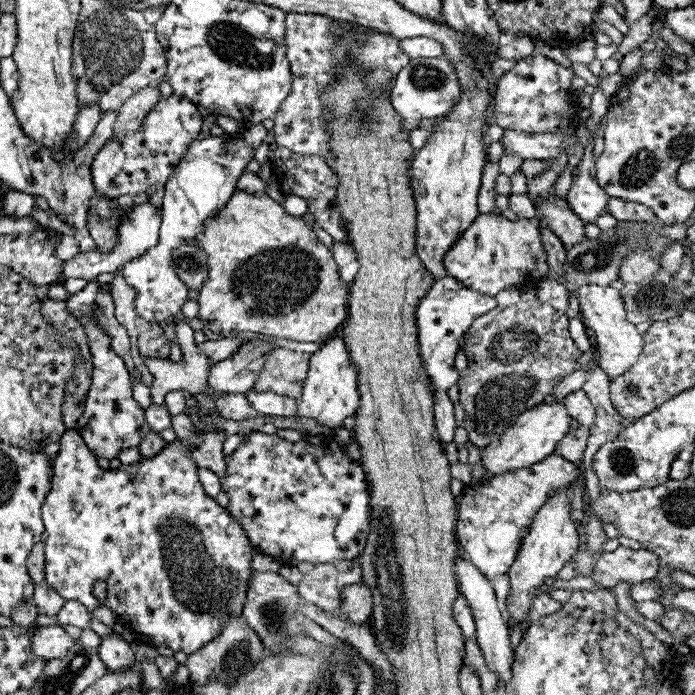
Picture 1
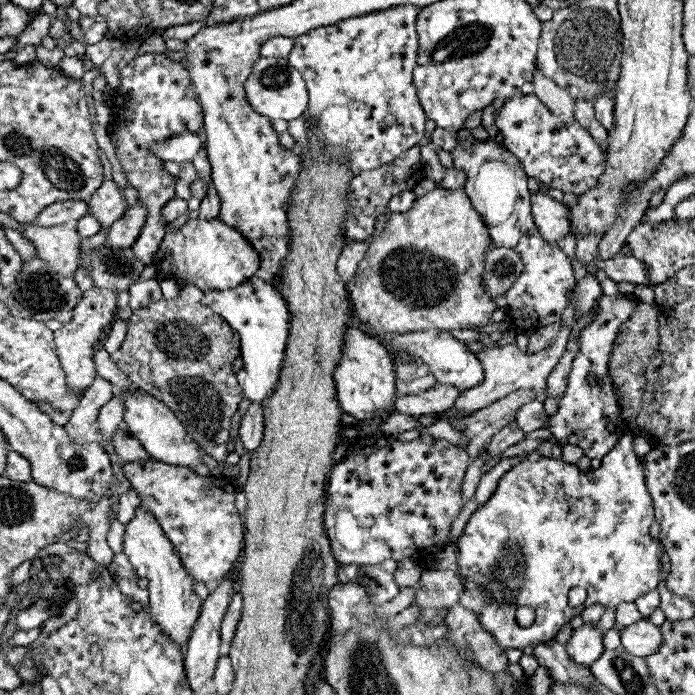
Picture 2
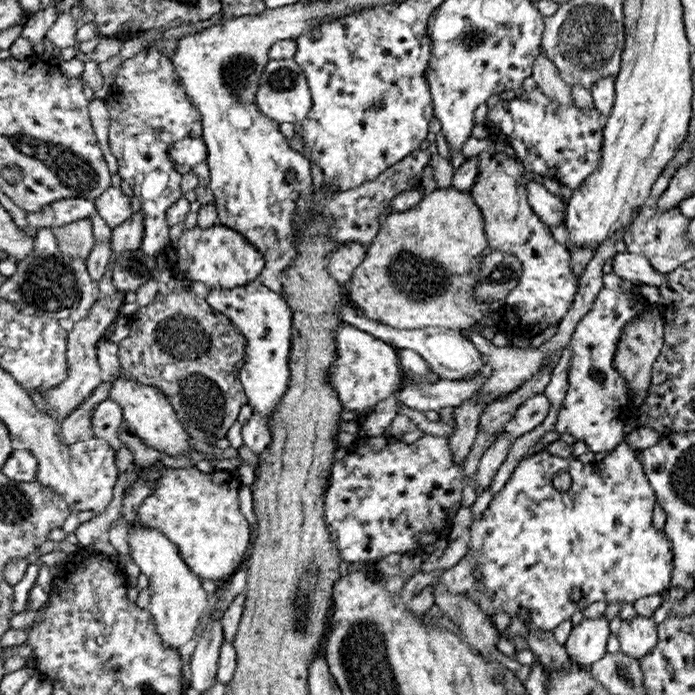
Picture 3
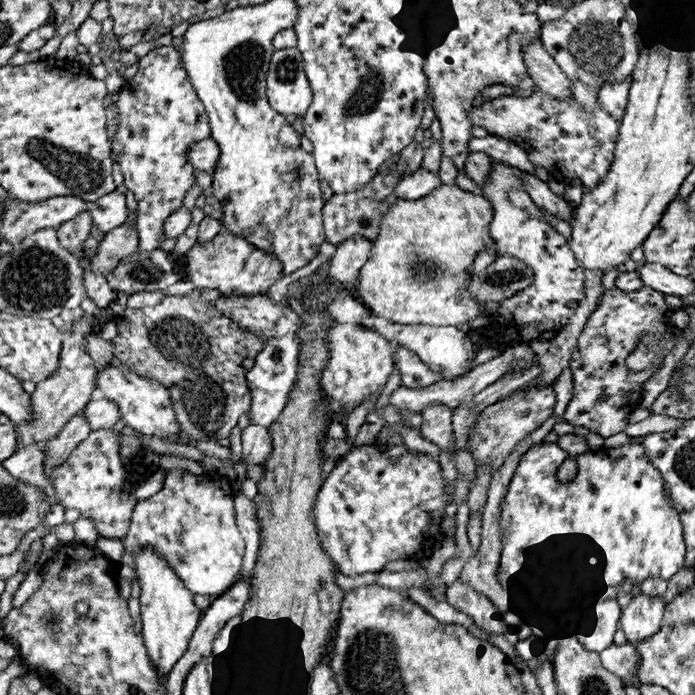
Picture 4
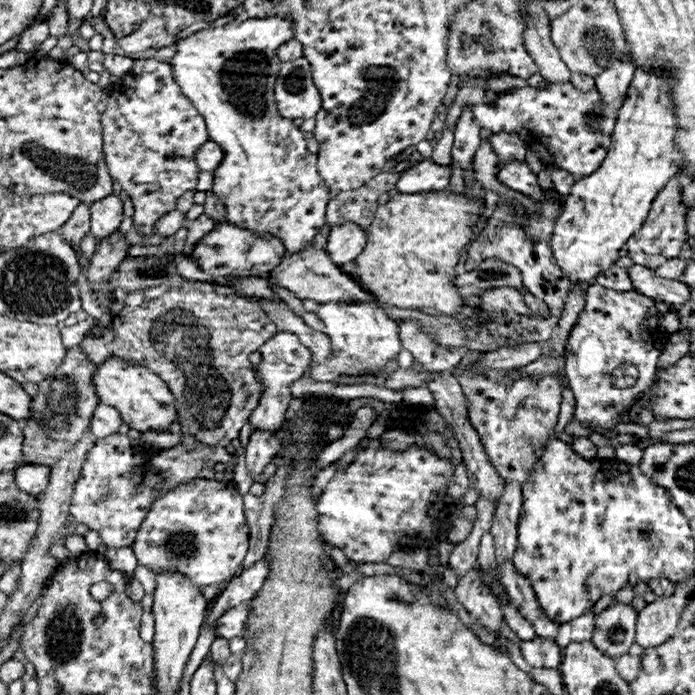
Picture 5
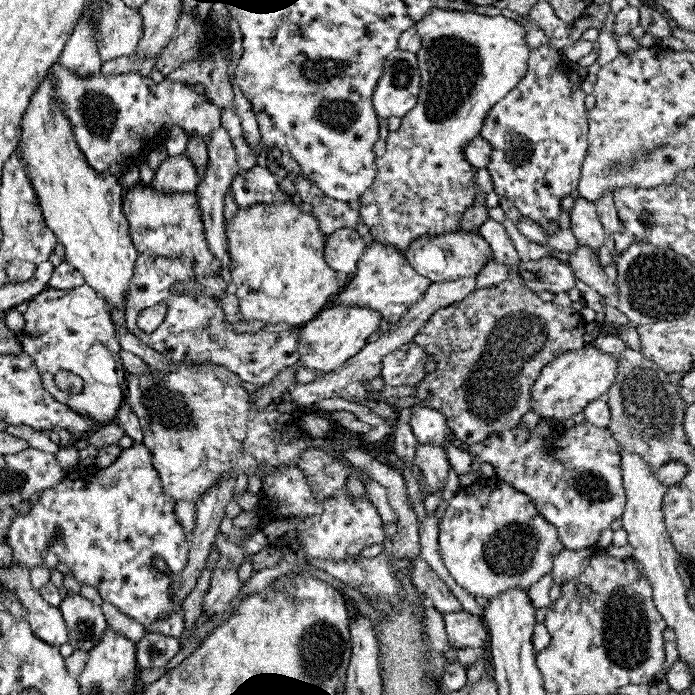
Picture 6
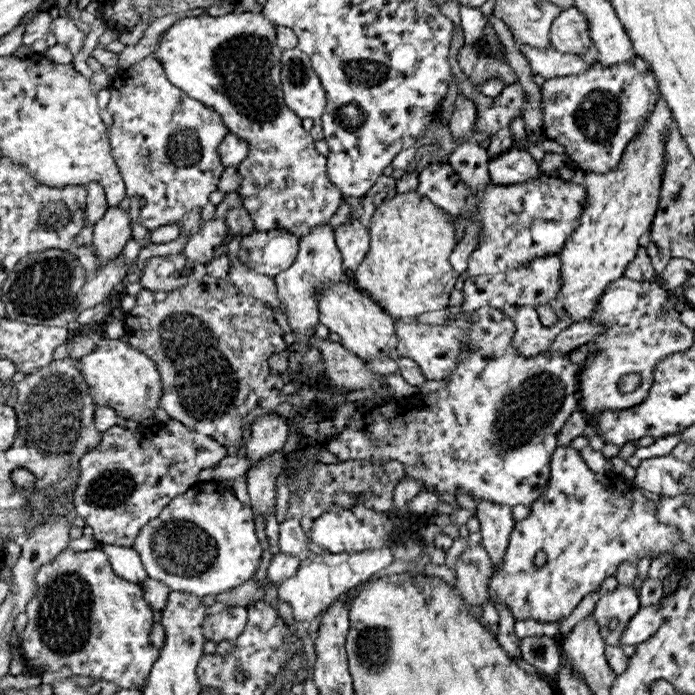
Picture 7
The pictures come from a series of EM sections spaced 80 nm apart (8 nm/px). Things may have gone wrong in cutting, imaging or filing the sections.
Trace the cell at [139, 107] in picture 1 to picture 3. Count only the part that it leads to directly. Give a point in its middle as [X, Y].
[547, 76]

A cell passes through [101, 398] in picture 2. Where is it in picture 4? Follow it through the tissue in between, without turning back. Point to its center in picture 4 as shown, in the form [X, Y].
[76, 431]

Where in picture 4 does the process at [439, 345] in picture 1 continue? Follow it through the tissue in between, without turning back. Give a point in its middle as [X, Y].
[276, 372]

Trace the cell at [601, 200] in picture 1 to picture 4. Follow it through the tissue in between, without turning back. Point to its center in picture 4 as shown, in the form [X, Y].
[110, 213]

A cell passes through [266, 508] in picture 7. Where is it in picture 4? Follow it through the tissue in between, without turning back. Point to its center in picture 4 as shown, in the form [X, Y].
[256, 442]

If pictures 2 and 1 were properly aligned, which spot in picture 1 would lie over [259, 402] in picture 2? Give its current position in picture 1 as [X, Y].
[435, 402]

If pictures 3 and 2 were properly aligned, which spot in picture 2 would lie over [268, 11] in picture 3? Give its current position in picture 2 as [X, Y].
[267, 7]

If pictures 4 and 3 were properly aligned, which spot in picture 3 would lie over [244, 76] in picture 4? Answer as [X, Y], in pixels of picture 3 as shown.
[239, 84]

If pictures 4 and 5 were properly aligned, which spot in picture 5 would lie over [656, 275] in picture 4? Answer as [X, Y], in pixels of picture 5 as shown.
[635, 277]

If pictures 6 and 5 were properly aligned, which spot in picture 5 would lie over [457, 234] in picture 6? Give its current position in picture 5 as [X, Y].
[239, 230]

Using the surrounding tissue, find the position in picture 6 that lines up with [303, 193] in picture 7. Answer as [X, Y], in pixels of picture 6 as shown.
[396, 197]

